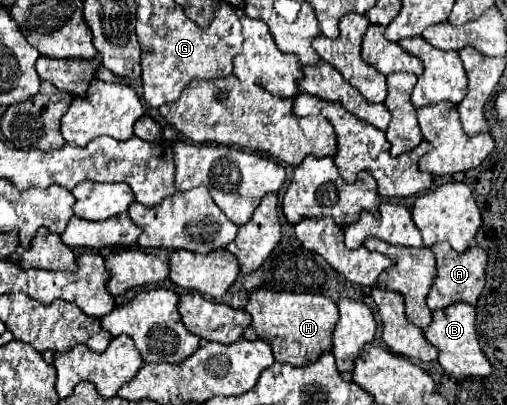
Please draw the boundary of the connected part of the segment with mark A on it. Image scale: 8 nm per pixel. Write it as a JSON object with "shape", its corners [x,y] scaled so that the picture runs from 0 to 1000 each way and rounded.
{"shape":[[[858,600],[850,610],[850,620],[858,625],[858,640],[862,640],[862,679],[858,679],[858,694],[854,694],[850,719],[842,728],[842,753],[854,768],[874,763],[886,748],[901,748],[901,743],[917,743],[925,753],[937,753],[941,733],[949,728],[949,719],[957,709],[961,625],[941,605],[925,610],[917,625],[901,625],[886,610],[886,600]]]}

